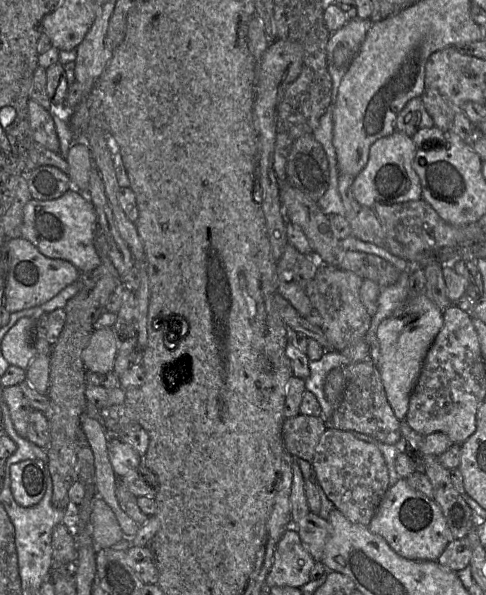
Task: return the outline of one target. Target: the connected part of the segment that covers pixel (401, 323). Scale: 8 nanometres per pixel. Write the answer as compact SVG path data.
M425 294L410 297L396 312L383 320L377 329L379 370L387 400L398 420L405 420L426 354L443 327L443 311Z

